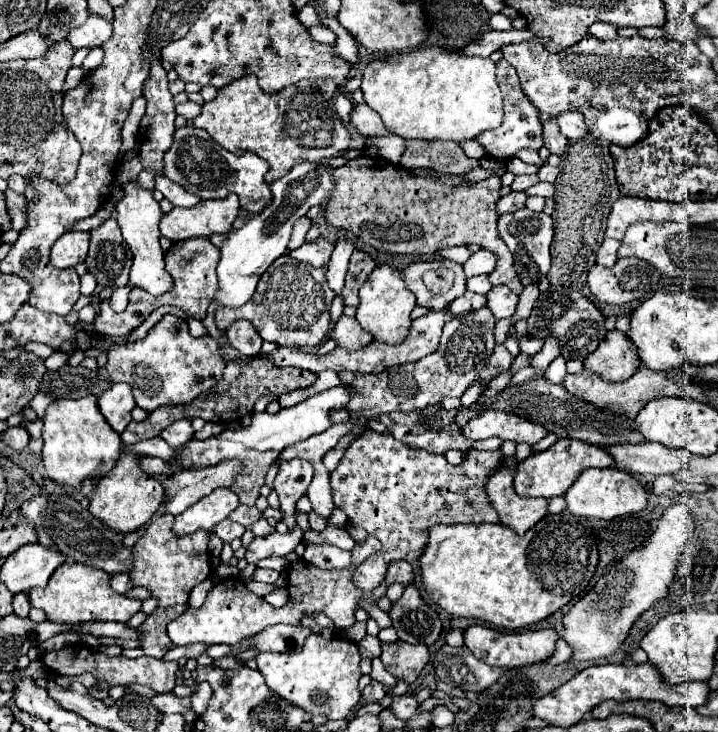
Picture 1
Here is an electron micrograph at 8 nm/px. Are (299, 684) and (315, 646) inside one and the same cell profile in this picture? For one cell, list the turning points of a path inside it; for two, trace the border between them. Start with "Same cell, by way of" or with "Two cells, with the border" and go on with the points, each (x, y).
Same cell, by way of (308, 665)

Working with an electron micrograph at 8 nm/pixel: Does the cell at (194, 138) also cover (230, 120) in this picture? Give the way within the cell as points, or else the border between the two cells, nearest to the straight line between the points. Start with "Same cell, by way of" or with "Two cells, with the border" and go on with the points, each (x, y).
Two cells, with the border (193, 126), (206, 130), (207, 134), (215, 139), (215, 142), (218, 142), (224, 149), (230, 150), (232, 153), (253, 153), (267, 161)

